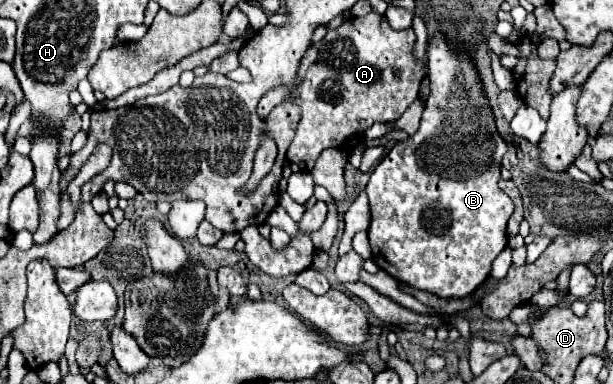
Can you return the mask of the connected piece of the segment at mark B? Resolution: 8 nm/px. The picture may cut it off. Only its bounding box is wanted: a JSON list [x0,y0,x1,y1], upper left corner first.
[365,34,513,298]

